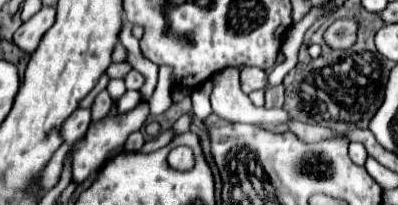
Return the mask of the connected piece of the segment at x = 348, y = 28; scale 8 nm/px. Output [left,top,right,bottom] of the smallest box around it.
[325,19,357,49]

